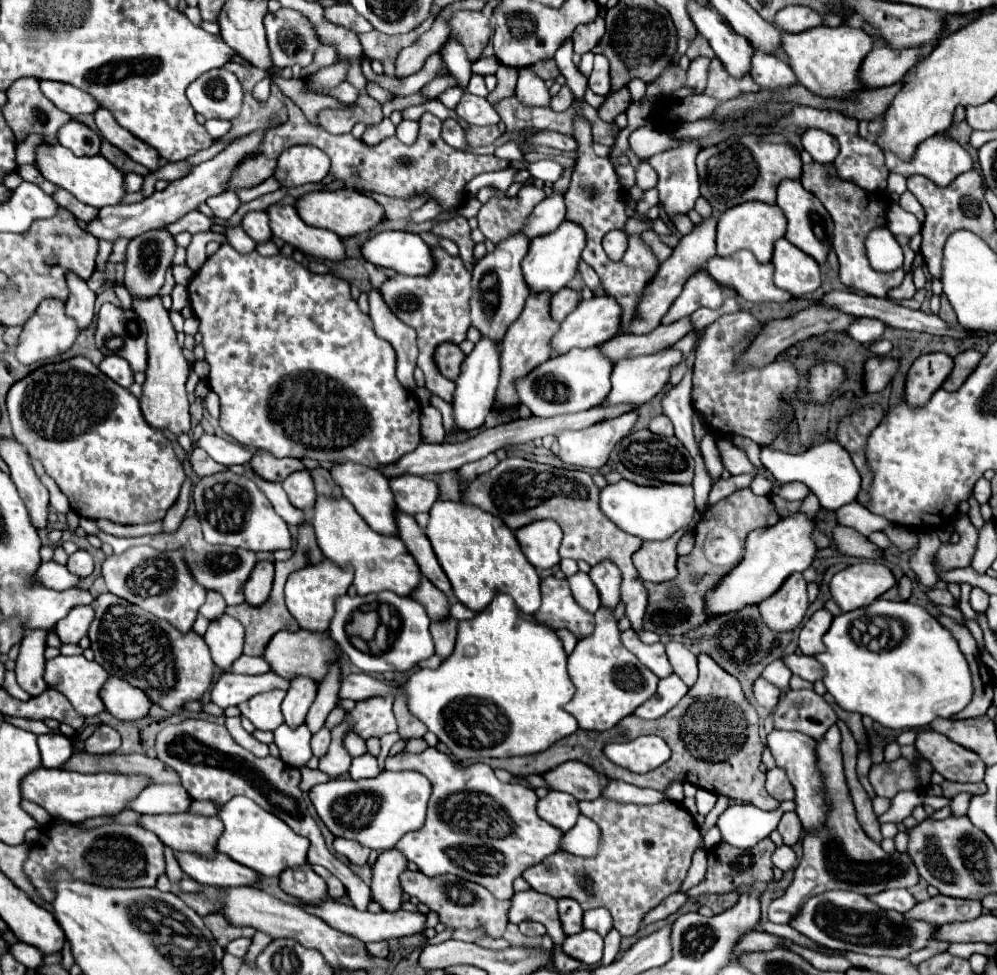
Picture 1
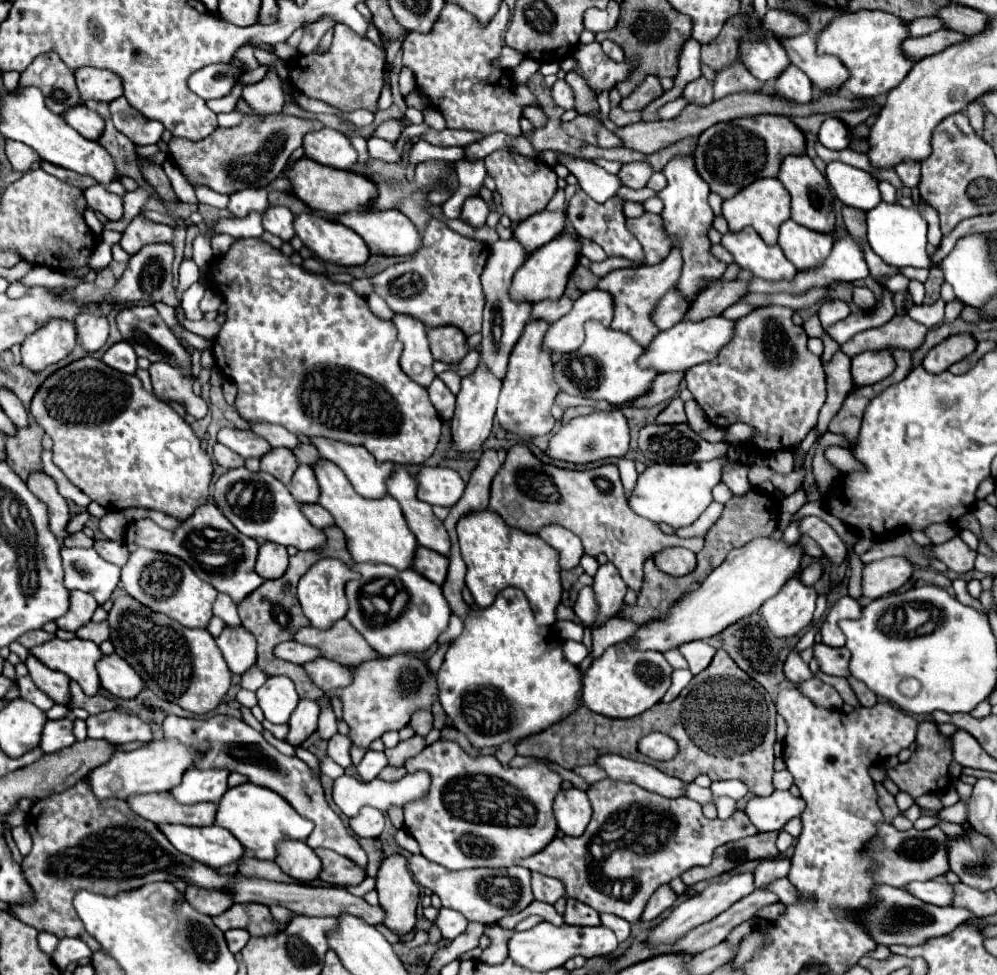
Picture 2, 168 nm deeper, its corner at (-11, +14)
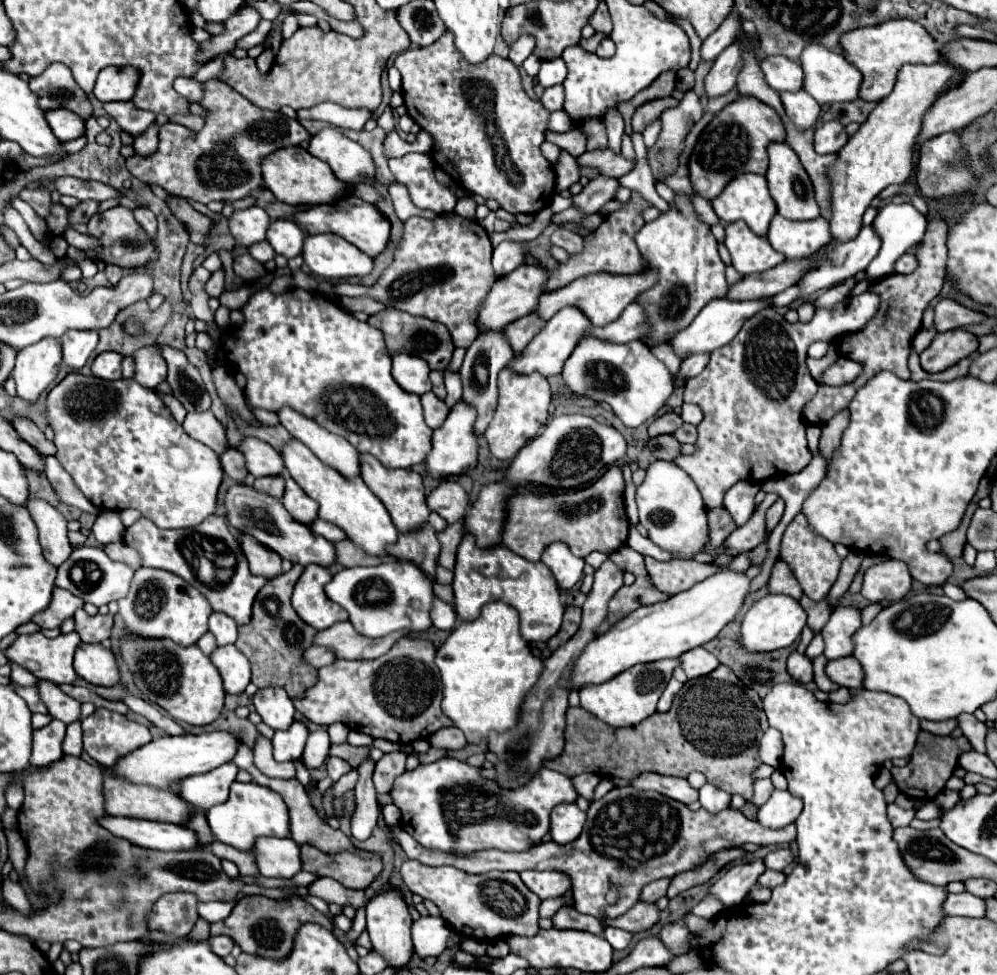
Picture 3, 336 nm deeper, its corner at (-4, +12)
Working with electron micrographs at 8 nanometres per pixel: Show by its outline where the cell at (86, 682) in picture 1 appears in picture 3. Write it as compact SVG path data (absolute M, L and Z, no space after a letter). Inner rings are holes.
M36 632L36 634L30 634L30 636L18 636L14 640L14 644L4 650L4 654L10 662L16 662L18 666L26 668L38 680L50 680L54 684L74 684L74 680L78 676L72 668L72 658L74 658L74 650L78 648L78 644L80 644L80 636L76 632L60 634L58 638L52 638L52 640L46 638L44 634Z

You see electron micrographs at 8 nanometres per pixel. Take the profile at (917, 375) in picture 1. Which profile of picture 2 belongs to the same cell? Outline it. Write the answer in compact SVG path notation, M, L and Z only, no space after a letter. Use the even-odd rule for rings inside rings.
M971 334L949 336L941 344L937 344L935 348L929 350L929 354L923 360L923 368L931 374L945 372L951 364L969 356L975 350L975 346L977 346L977 342Z

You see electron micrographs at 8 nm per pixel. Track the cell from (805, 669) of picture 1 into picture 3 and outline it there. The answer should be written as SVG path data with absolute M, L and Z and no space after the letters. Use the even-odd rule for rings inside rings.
M846 656L846 658L840 658L840 660L830 660L828 666L826 666L826 672L828 672L830 680L836 682L838 686L844 686L848 690L862 688L864 672L862 672L860 662L852 656Z

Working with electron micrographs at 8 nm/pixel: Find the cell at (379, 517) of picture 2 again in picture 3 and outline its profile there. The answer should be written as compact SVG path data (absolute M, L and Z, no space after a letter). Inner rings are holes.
M290 438L280 450L282 450L280 454L284 458L284 464L288 466L290 476L312 500L320 504L318 518L346 530L350 540L356 546L362 546L362 550L366 550L368 554L372 556L386 554L386 544L394 544L394 540L398 538L398 530L392 524L390 514L384 508L384 504L370 492L370 488L362 482L360 476L344 478L338 470L320 462L316 454L312 454L312 450L302 446L302 442L298 442L296 438Z

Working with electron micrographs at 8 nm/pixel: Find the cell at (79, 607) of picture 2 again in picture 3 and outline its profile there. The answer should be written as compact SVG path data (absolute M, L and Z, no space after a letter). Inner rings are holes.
M54 588L52 592L52 602L46 610L42 610L42 614L34 614L34 622L40 628L58 628L66 618L70 618L78 608L82 608L84 602L82 598L62 590L62 588Z

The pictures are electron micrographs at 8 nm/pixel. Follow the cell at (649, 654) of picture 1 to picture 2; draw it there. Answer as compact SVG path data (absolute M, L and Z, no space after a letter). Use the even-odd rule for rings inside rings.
M671 648L671 650L663 652L663 656L665 656L665 660L667 660L667 662L669 662L673 668L687 668L685 658L681 656L681 652L679 652L677 648Z

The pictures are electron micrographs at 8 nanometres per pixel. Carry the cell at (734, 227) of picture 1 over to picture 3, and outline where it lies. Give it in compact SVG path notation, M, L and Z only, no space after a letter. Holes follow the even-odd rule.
M750 172L736 174L722 194L712 200L712 208L724 224L746 220L750 230L756 234L766 234L770 220L776 214L766 178Z

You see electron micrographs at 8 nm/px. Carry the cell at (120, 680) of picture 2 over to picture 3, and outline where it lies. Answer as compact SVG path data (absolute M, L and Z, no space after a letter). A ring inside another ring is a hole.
M80 642L74 654L74 670L94 686L114 686L120 680L114 654L102 644Z

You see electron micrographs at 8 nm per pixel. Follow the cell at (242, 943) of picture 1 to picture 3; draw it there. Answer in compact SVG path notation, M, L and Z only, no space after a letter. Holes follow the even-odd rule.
M210 936L208 944L210 944L210 950L214 950L214 954L220 958L228 956L232 950L232 938L226 938L226 936Z

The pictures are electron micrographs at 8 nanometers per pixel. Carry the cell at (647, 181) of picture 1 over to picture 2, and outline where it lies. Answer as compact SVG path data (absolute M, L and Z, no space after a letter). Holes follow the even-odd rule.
M631 162L631 164L625 164L621 168L621 172L617 174L621 178L621 182L633 190L639 190L639 188L645 188L647 186L647 180L651 178L655 170L651 168L649 162Z

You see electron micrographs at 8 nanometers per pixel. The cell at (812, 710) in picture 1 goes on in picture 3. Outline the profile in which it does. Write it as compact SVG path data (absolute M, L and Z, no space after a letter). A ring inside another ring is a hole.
M768 728L764 732L764 736L762 736L762 742L760 742L760 758L762 758L762 762L768 764L768 766L774 766L778 770L780 768L782 750L784 750L782 736L778 734L778 730Z

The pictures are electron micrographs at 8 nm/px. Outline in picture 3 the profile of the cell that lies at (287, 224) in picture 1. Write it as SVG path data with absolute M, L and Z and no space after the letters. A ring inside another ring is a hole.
M336 234L306 236L302 256L314 274L328 280L368 276L374 268L374 260L368 254Z

